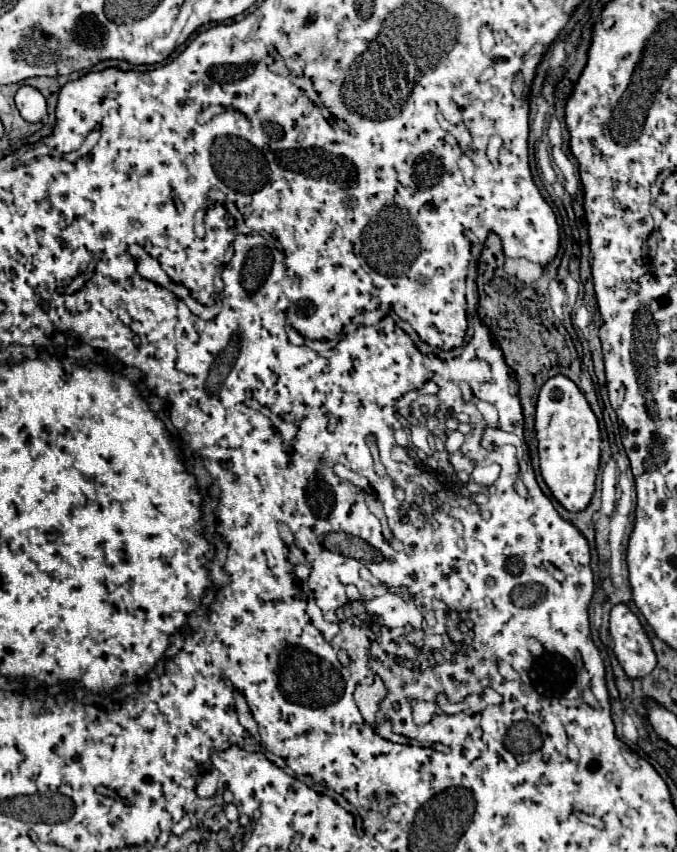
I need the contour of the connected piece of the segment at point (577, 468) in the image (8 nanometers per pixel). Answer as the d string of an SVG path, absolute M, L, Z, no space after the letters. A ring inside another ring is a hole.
M553 376L543 384L537 398L535 432L541 476L553 498L571 512L587 508L595 490L601 432L593 410L575 382L565 376Z

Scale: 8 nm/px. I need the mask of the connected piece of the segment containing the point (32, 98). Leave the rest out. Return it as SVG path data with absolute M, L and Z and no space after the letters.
M21 86L17 96L15 96L15 104L19 114L27 120L27 122L41 122L43 116L47 114L47 102L43 98L43 94L31 86Z

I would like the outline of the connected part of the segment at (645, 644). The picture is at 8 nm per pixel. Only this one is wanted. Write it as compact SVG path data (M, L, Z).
M613 606L609 614L609 634L613 638L613 654L631 679L643 678L655 668L655 652L639 622L639 618L625 606Z

